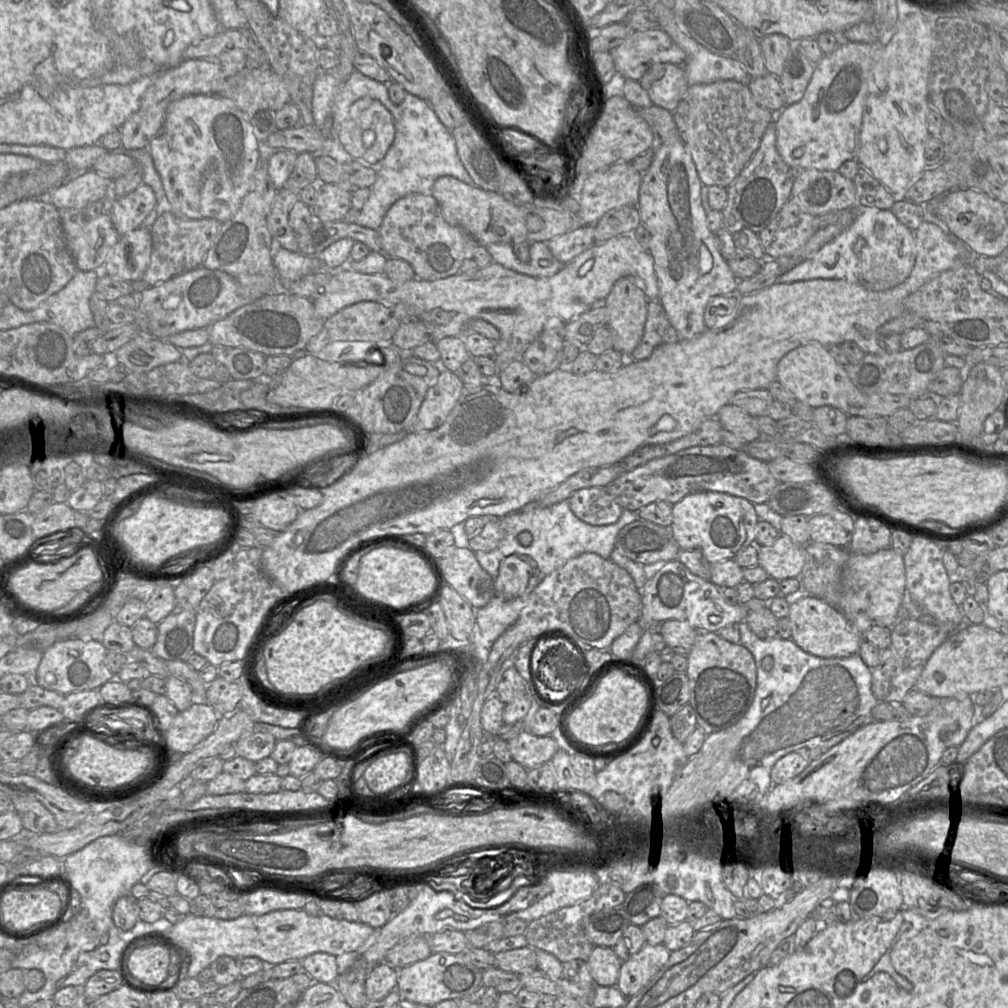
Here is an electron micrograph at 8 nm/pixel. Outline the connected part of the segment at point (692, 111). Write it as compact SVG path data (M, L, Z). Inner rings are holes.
M721 80L690 84L673 112L679 137L692 156L703 185L729 187L754 153L775 113L760 107L747 84Z

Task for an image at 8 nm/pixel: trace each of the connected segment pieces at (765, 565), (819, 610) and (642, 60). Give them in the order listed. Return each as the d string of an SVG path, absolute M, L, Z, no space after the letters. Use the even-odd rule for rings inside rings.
M779 534L772 544L759 545L758 566L767 572L769 578L777 581L799 578L805 564L804 546Z
M800 593L792 598L788 618L791 621L791 639L805 652L821 658L846 658L859 653L864 636L857 632L836 607L814 596Z
M661 28L632 31L610 54L616 72L635 81L654 64L683 65L686 59L685 52Z

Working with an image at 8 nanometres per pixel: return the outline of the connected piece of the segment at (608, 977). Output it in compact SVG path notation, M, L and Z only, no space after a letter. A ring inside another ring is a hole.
M594 946L587 965L596 986L616 986L622 960L613 948Z

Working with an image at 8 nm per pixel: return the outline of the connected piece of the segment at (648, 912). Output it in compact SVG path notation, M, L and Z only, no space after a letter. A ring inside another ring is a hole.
M645 883L626 894L622 907L627 912L629 921L642 927L649 920L660 916L664 896L666 895L657 884Z

